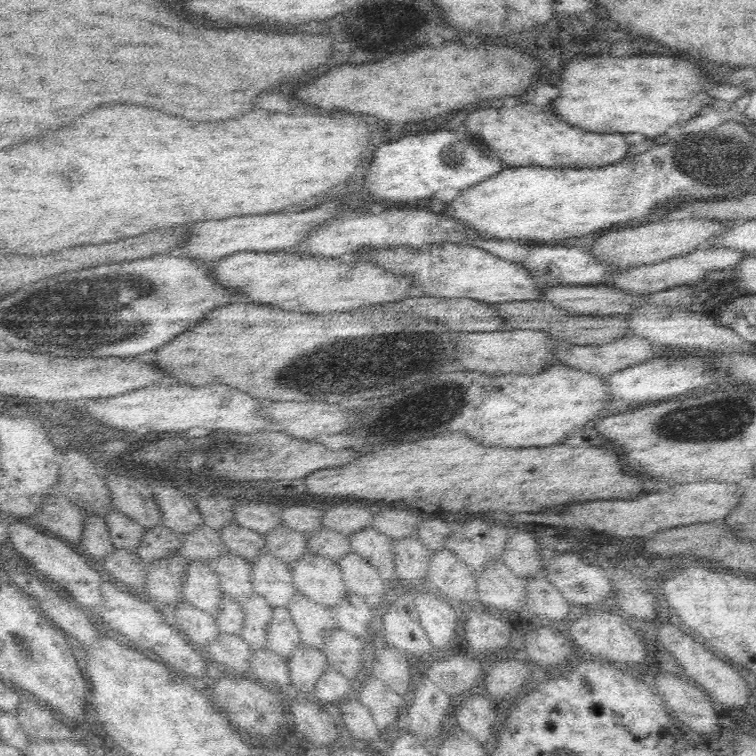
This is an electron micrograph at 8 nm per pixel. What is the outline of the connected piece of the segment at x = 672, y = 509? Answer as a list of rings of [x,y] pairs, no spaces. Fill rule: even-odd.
[[[692,482],[692,484],[676,484],[666,496],[648,494],[636,500],[598,500],[586,504],[572,504],[566,508],[566,524],[570,528],[592,528],[596,532],[608,532],[612,536],[648,536],[650,532],[660,532],[676,526],[714,522],[730,514],[734,506],[742,500],[740,488],[728,482]]]

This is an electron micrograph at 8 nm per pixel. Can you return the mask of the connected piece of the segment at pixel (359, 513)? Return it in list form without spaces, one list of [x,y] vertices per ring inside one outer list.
[[[355,501],[334,504],[323,511],[322,522],[326,527],[346,536],[358,532],[373,521],[374,514],[367,505],[356,504]]]

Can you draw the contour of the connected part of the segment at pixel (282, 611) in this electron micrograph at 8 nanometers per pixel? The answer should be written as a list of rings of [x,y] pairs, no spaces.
[[[278,606],[278,608],[272,610],[272,616],[270,616],[270,622],[268,622],[268,630],[266,630],[266,642],[268,642],[270,650],[278,652],[284,658],[288,654],[292,654],[292,650],[300,642],[298,632],[294,628],[294,622],[292,622],[292,618],[290,618],[286,608]]]

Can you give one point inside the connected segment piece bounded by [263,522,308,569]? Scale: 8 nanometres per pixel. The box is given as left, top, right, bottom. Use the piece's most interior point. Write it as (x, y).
(287, 544)

